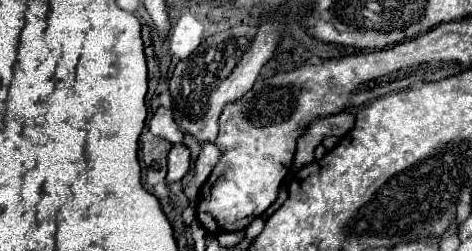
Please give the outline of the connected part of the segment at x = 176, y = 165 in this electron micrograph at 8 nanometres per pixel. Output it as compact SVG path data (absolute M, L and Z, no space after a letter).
M177 144L171 148L169 152L169 172L167 172L167 178L165 182L167 184L173 184L173 182L179 182L191 168L191 158L189 158L189 148L183 146L183 144Z

